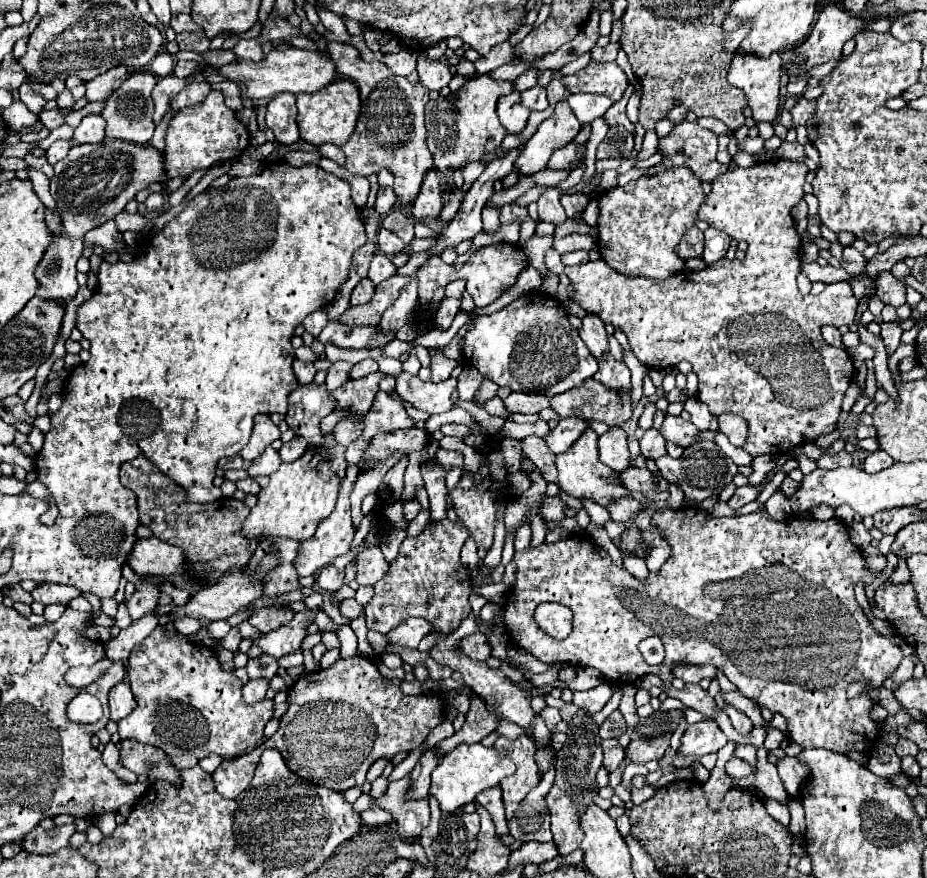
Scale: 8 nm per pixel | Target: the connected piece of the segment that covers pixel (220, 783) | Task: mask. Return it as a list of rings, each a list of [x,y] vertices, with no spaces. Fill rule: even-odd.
[[[338,658],[330,668],[308,672],[288,690],[288,712],[280,718],[278,732],[248,754],[224,760],[212,774],[218,794],[238,798],[250,782],[260,754],[266,748],[280,750],[286,766],[300,778],[336,792],[362,786],[368,768],[378,760],[392,760],[400,750],[420,746],[430,730],[444,722],[444,698],[440,694],[404,696],[400,680],[388,680],[370,658]]]

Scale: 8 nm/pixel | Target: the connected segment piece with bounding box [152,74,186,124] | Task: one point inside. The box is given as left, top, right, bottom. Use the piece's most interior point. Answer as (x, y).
(167, 88)

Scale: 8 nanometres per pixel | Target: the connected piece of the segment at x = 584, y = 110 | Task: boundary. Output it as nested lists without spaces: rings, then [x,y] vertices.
[[[578,92],[568,98],[568,104],[570,104],[574,116],[578,118],[578,122],[584,126],[584,124],[590,124],[594,118],[604,116],[606,110],[612,106],[612,100],[608,96]]]

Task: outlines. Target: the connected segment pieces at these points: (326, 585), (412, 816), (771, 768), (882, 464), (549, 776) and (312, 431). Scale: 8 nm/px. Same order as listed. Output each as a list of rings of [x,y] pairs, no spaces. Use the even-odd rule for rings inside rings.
[[[326,566],[318,578],[318,584],[328,592],[336,592],[344,584],[344,574],[334,566]]]
[[[409,776],[390,782],[384,796],[374,800],[372,805],[390,812],[396,818],[400,840],[406,844],[412,844],[430,820],[428,800],[406,800],[409,782]]]
[[[760,746],[756,752],[756,770],[758,772],[752,786],[758,786],[758,790],[766,798],[774,798],[774,800],[780,800],[782,804],[788,804],[788,794],[778,778],[776,766],[768,762],[768,750],[764,746]]]
[[[876,450],[876,452],[868,454],[868,458],[864,460],[864,470],[874,474],[874,472],[880,472],[880,470],[892,466],[892,464],[894,464],[894,460],[884,450]]]
[[[552,764],[544,772],[540,784],[530,792],[530,796],[522,800],[522,804],[518,806],[518,812],[514,814],[514,820],[508,822],[508,830],[510,830],[510,836],[514,836],[514,840],[520,840],[522,844],[530,840],[534,842],[552,840],[546,794],[554,784],[554,774],[556,774],[556,768]]]
[[[304,384],[298,386],[290,398],[290,406],[286,412],[288,426],[302,438],[308,440],[308,444],[320,444],[320,420],[328,416],[336,408],[336,400],[330,396],[324,384]]]

